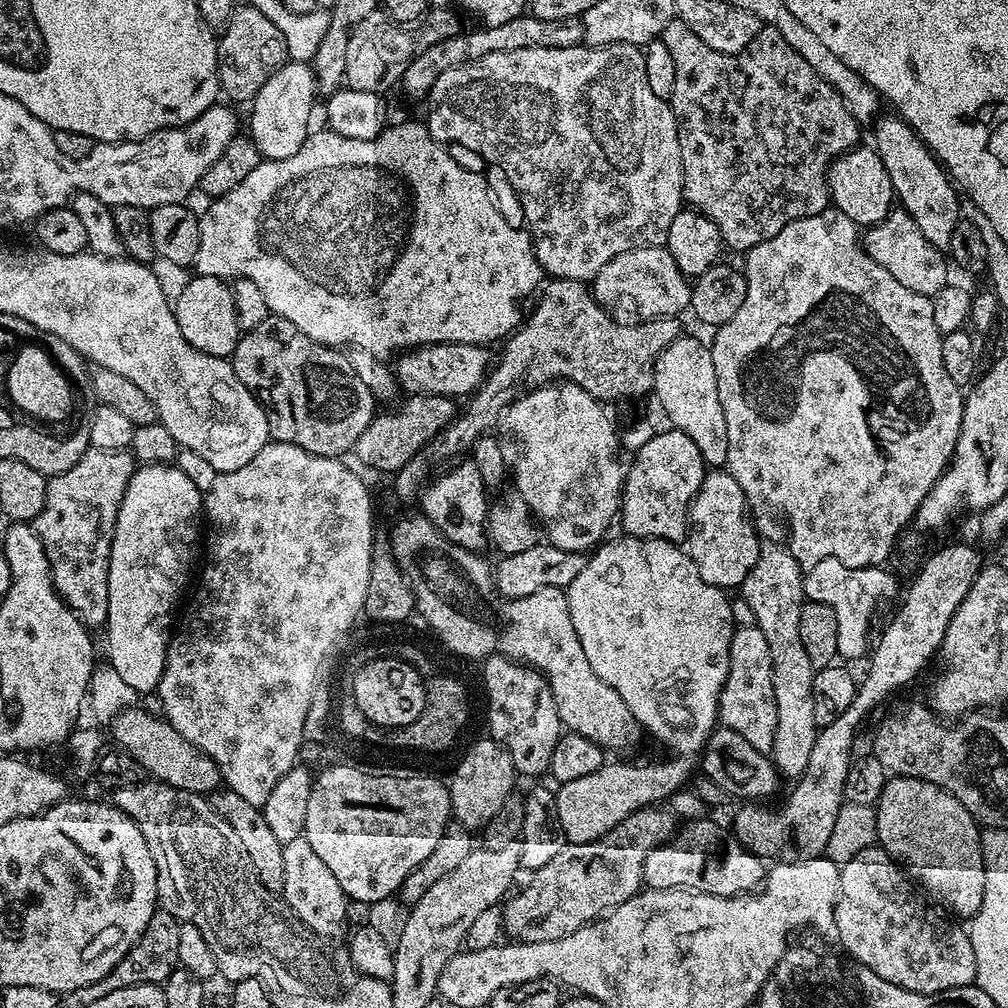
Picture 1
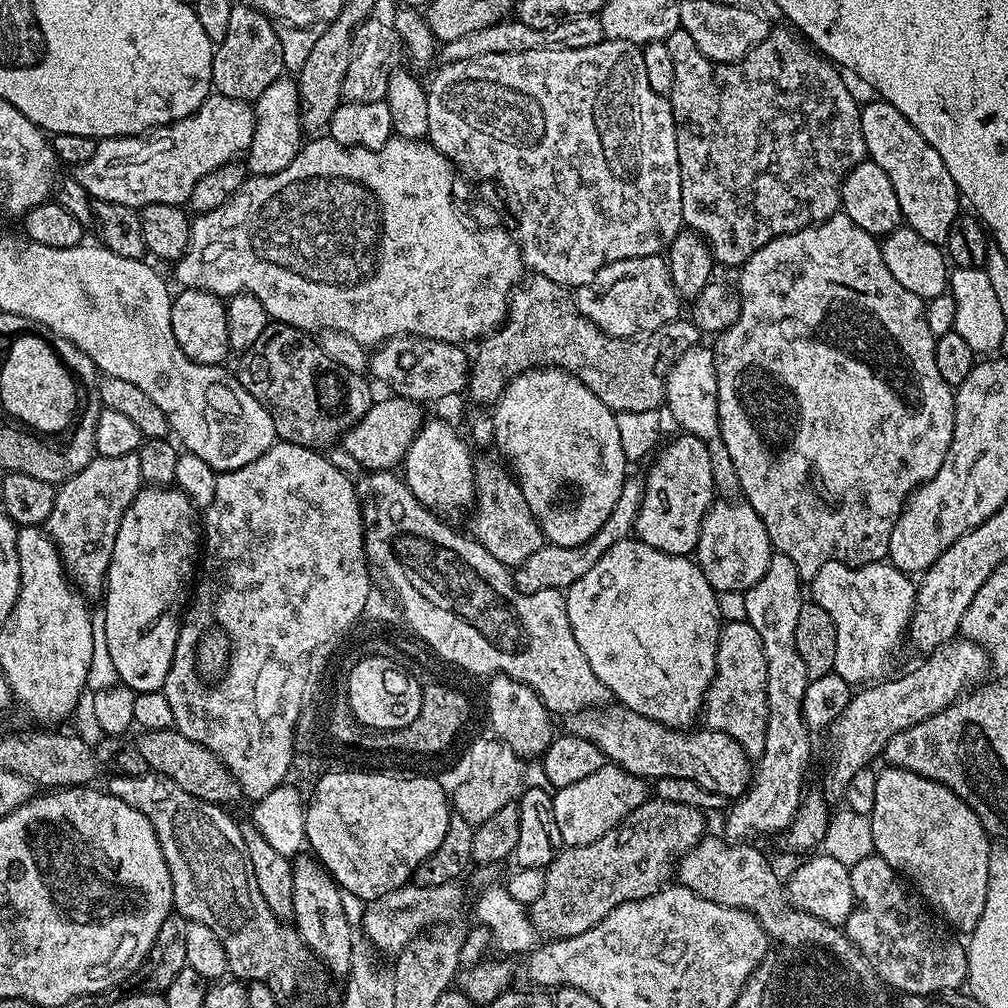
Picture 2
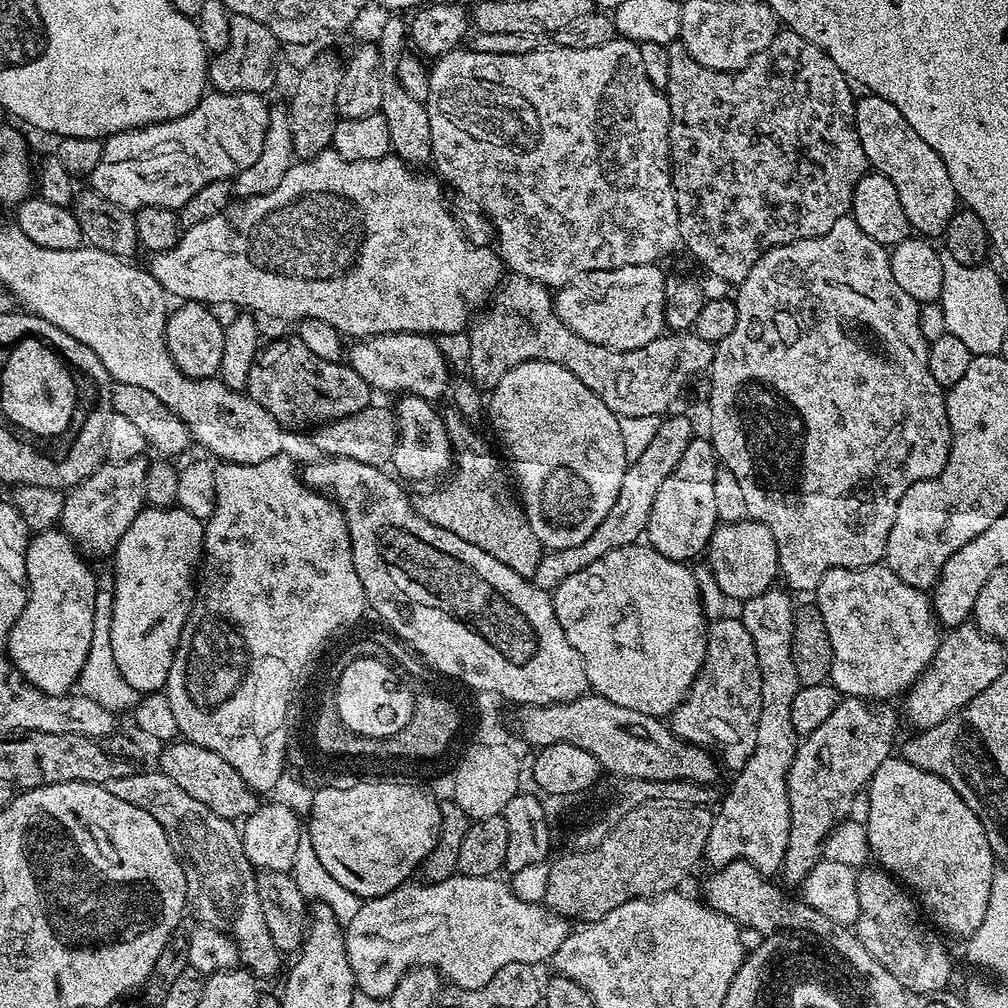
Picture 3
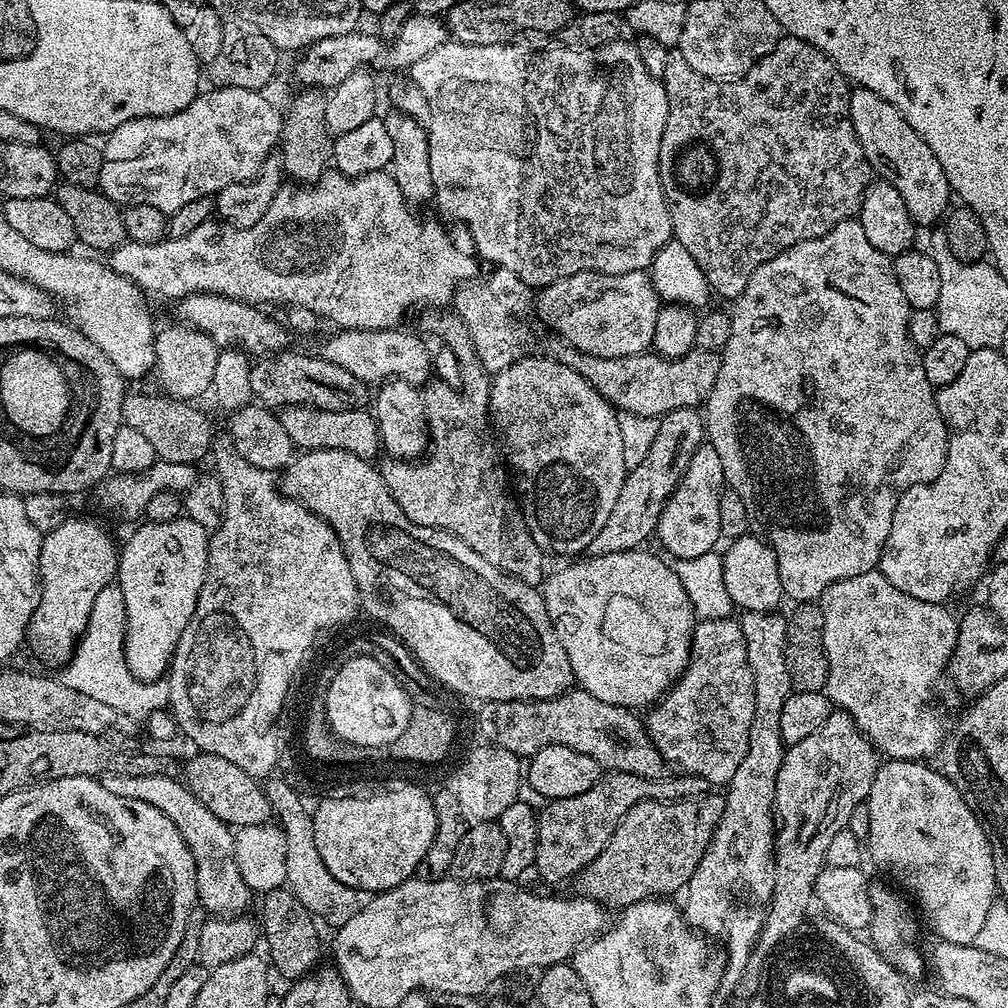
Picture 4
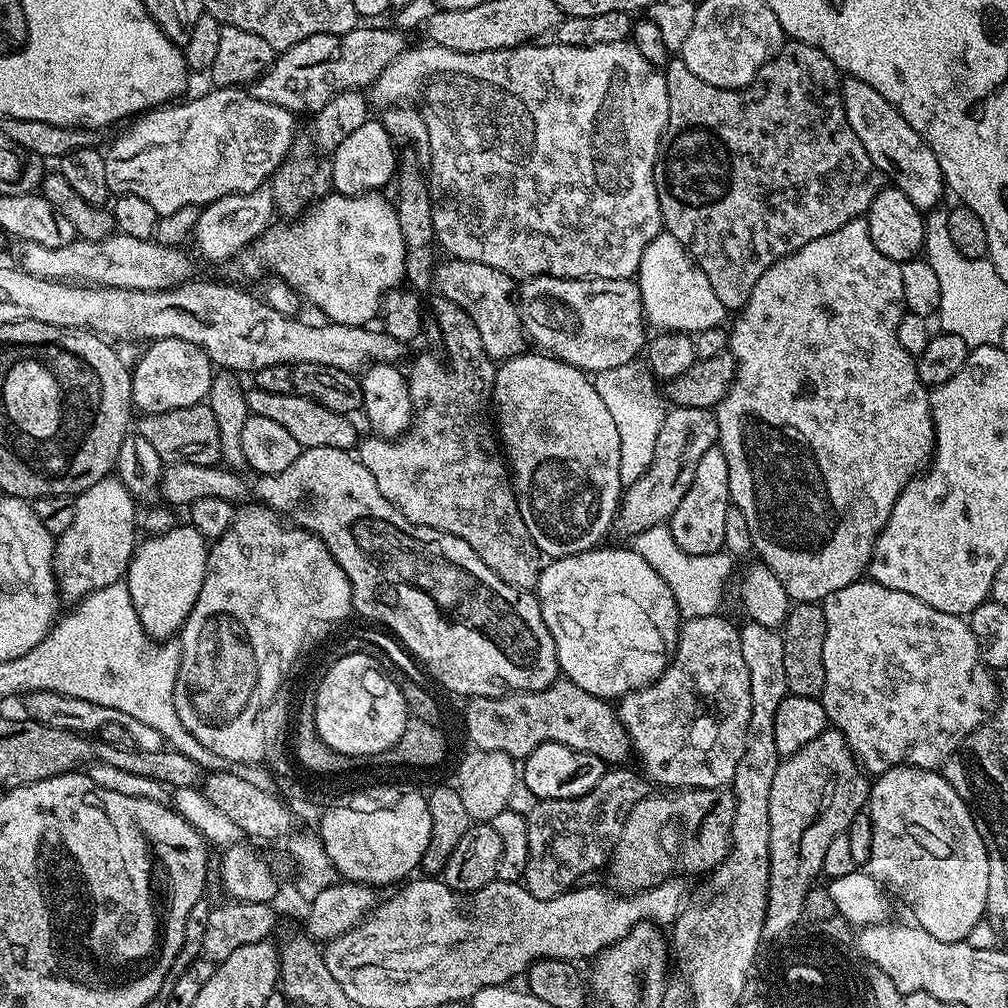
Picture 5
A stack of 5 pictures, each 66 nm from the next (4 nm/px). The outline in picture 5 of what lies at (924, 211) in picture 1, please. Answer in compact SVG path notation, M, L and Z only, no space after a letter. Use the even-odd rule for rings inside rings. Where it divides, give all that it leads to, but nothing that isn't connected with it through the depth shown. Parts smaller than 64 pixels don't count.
M853 76L841 83L840 93L844 99L846 122L850 122L850 130L858 134L858 142L866 146L866 154L874 162L874 166L890 181L891 187L902 190L914 206L922 210L931 210L941 203L946 196L944 175L938 166L938 158L934 158L934 150L912 129L910 122L902 118L902 114L893 104L886 102L874 86L866 86Z

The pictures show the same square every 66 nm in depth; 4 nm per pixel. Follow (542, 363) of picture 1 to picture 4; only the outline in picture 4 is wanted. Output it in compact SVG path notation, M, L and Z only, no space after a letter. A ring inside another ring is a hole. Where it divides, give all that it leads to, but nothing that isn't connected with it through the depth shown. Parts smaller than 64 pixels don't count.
M493 267L491 271L488 280L462 281L452 295L455 315L470 330L476 361L485 372L495 374L527 356L544 353L586 378L586 382L590 382L590 386L594 386L594 390L598 390L598 394L602 394L602 398L606 398L620 412L659 418L670 410L699 409L707 401L714 380L718 378L720 352L707 352L701 348L688 352L678 360L680 376L672 376L677 365L671 359L652 350L622 358L602 358L580 352L541 325L536 314L533 289L522 282L518 274L498 267Z

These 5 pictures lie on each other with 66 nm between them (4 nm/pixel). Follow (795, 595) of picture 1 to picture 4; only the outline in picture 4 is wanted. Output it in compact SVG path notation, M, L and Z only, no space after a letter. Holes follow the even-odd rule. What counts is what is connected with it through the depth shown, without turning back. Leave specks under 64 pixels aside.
M779 611L744 612L739 617L742 638L746 638L746 658L750 658L750 670L754 674L754 722L750 722L746 758L738 762L738 770L734 770L734 778L723 793L724 813L714 830L708 852L702 854L702 862L698 862L683 893L682 911L688 927L724 943L728 961L725 959L722 964L722 984L730 990L735 989L742 978L765 917L763 911L751 912L736 896L764 906L774 890L778 829L776 783L786 751L781 715L782 706L793 691L790 670L786 670L788 622L780 615Z

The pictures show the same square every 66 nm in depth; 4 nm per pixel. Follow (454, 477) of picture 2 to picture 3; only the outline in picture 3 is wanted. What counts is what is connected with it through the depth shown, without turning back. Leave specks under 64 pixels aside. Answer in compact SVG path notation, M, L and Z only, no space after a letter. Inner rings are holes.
M407 394L401 395L397 400L400 401L397 402L396 408L394 407L396 445L392 451L390 461L391 471L404 482L409 482L408 480L432 480L428 482L436 482L441 478L447 477L453 467L454 457L452 455L452 443L444 426L443 415L439 411L436 413L437 405L431 400L423 400L417 396Z

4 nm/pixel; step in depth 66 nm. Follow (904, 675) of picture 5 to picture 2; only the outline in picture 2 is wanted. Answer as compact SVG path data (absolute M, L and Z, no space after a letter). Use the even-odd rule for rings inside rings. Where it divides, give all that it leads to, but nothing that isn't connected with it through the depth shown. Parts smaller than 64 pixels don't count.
M837 560L826 562L810 582L812 588L811 603L822 606L830 619L834 621L836 635L836 653L834 671L837 676L853 686L868 686L879 682L889 675L888 659L892 651L905 639L908 624L912 620L912 611L916 605L916 584L907 572L898 570L890 562L878 564L843 564Z

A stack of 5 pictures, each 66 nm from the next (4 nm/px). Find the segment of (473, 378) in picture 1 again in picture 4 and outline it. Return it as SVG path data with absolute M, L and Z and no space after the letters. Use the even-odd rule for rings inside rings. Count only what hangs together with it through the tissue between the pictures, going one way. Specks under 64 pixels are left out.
M399 327L364 330L362 328L341 328L318 348L319 355L332 360L342 370L354 374L364 384L379 386L386 380L401 380L417 386L429 383L433 375L433 361L430 348L412 332L400 332Z

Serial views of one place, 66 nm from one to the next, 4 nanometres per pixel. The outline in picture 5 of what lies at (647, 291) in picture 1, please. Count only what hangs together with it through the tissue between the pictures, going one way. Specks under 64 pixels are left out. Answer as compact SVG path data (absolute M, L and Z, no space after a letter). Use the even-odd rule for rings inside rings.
M529 276L519 285L518 303L520 306L520 324L524 327L524 335L529 341L532 340L537 349L541 353L552 356L555 360L566 362L575 368L581 368L583 372L589 374L599 374L601 372L615 373L623 364L628 364L636 355L641 355L642 349L646 344L644 338L644 328L646 329L646 321L644 319L644 307L642 306L642 298L640 297L640 286L635 279L631 280L611 280L610 278L602 278L601 280L593 280L591 278L581 278L578 280L567 280L561 276Z

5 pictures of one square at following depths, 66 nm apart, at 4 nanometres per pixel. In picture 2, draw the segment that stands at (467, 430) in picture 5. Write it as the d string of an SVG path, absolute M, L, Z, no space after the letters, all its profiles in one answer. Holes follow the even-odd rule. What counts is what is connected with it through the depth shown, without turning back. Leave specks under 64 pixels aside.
M484 460L481 464L479 461L475 465L476 498L474 507L470 512L470 517L472 516L470 535L483 548L490 550L490 554L494 554L494 558L498 558L498 562L502 562L505 568L515 570L522 562L526 562L526 558L530 558L530 554L534 554L534 550L541 548L546 541L544 531L534 518L530 506L526 506L526 498L522 494L519 484L516 483L511 471L503 463L500 464L495 464L492 460Z

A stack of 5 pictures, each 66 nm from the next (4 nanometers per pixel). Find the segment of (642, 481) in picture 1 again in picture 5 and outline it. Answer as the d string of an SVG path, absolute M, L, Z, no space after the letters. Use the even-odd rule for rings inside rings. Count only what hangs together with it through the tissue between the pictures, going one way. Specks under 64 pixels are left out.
M714 446L702 454L702 462L698 462L698 471L694 474L694 482L690 482L690 490L686 490L686 498L678 502L678 510L674 510L671 520L667 521L666 526L672 532L674 542L678 542L686 554L714 554L721 551L731 498L730 466L726 466L726 454L722 454L719 446Z

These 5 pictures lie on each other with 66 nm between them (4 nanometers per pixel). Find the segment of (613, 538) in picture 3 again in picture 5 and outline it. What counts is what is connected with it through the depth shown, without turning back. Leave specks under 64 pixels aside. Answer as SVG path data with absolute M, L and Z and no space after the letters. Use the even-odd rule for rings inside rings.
M672 406L665 411L662 430L658 430L658 442L654 442L654 458L642 478L623 489L620 507L616 510L615 531L628 538L634 538L650 526L664 524L671 520L678 502L686 498L690 482L698 471L702 454L710 450L718 441L718 422L715 411L707 408L681 408Z

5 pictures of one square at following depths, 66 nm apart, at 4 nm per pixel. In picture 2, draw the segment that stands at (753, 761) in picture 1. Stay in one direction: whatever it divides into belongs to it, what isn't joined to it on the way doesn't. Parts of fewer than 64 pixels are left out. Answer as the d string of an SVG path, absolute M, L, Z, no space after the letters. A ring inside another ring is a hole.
M619 702L609 703L607 706L601 706L599 708L586 708L581 712L576 712L573 716L567 717L566 728L567 735L577 736L582 738L586 742L590 742L594 746L598 746L598 750L602 750L602 754L612 763L616 763L615 767L621 772L628 772L631 776L639 776L641 780L645 782L655 782L662 778L690 778L690 782L698 782L698 786L702 786L706 790L710 790L714 794L722 794L725 801L735 802L740 799L742 793L748 789L748 785L752 782L752 773L754 771L753 761L749 756L744 753L742 746L738 742L734 742L734 738L730 738L730 734L725 732L714 732L711 730L703 730L704 732L692 732L693 730L677 730L675 728L668 728L664 724L658 723L657 720L651 720L646 718L642 714L638 714L634 710L625 708L623 704Z

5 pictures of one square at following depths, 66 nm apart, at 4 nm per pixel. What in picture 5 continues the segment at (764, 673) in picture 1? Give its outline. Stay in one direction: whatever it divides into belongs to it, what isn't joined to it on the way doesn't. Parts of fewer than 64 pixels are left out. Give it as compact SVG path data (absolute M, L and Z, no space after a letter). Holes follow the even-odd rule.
M724 614L684 620L676 638L676 651L672 653L672 659L668 661L668 668L653 684L648 684L645 688L638 689L637 692L631 692L619 697L618 715L622 726L626 730L628 740L632 744L632 752L634 756L640 759L640 764L644 767L642 769L643 775L653 785L665 784L663 787L668 790L722 788L731 785L734 778L734 770L738 770L738 762L742 762L742 754L746 750L746 734L750 726L750 670L746 670L746 662L742 658L740 628L737 625L732 625L724 617Z

